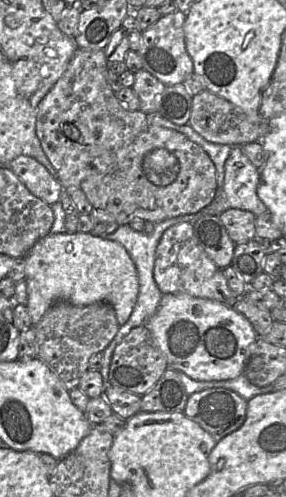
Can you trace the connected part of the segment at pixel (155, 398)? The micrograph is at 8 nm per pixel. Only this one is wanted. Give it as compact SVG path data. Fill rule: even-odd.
M168 368L156 385L142 396L141 411L183 412L188 397L179 377L179 371Z

